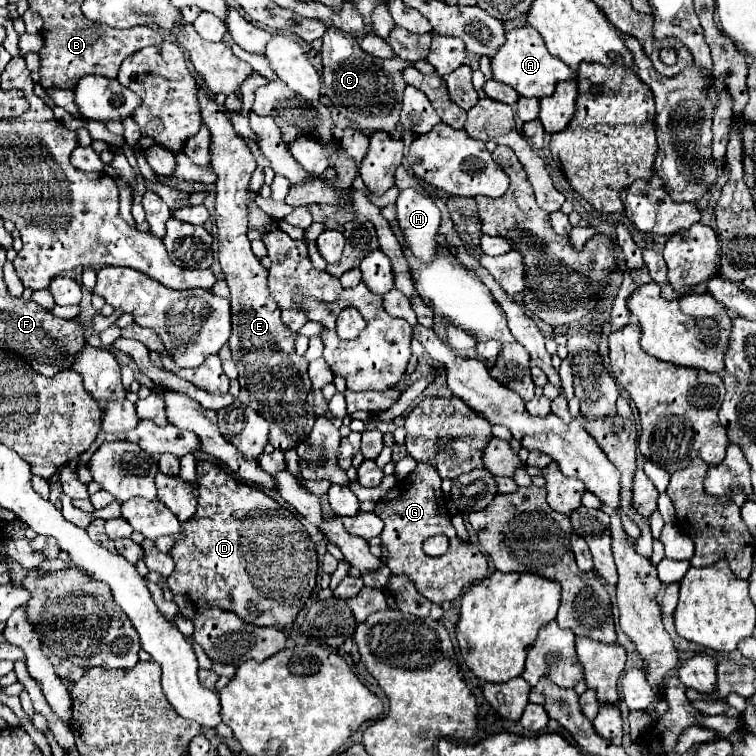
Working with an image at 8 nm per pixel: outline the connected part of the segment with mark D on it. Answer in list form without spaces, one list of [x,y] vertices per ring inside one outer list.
[[[197,468],[197,480],[199,480],[199,488],[201,488],[201,494],[199,494],[199,506],[197,506],[197,512],[191,520],[187,520],[183,524],[183,530],[185,530],[185,538],[175,542],[173,550],[171,550],[171,556],[173,560],[177,562],[173,574],[169,576],[169,588],[171,592],[177,596],[177,594],[183,594],[183,596],[189,596],[193,606],[195,608],[209,608],[209,606],[217,606],[221,610],[231,610],[235,612],[241,620],[249,622],[249,624],[257,624],[257,626],[285,626],[289,628],[295,620],[295,616],[299,614],[299,610],[303,608],[303,604],[307,602],[313,586],[315,586],[315,578],[317,578],[317,554],[315,554],[315,548],[313,548],[313,542],[305,530],[305,526],[301,524],[301,520],[287,508],[283,508],[279,502],[275,502],[271,496],[267,496],[263,490],[259,488],[251,488],[249,484],[243,484],[239,480],[235,480],[233,476],[229,476],[227,472],[199,472]]]

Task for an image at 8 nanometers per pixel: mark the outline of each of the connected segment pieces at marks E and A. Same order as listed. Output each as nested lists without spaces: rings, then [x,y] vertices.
[[[203,84],[199,90],[199,106],[201,106],[201,118],[203,124],[209,126],[213,144],[211,144],[211,164],[217,172],[217,198],[215,198],[215,222],[217,222],[217,232],[219,232],[219,264],[223,268],[227,286],[231,290],[229,302],[231,302],[231,322],[233,322],[233,332],[229,338],[229,346],[233,352],[233,360],[239,370],[239,384],[241,384],[241,394],[239,400],[251,408],[255,408],[259,414],[265,416],[269,422],[269,442],[275,450],[289,450],[295,448],[297,442],[303,442],[307,438],[307,432],[311,432],[313,422],[315,422],[315,412],[313,406],[309,404],[311,400],[311,382],[307,376],[307,360],[303,356],[297,356],[295,352],[295,338],[297,334],[291,332],[283,320],[281,320],[281,310],[275,298],[271,296],[267,288],[267,268],[259,262],[259,258],[251,250],[251,242],[247,238],[247,228],[249,228],[249,200],[257,198],[257,192],[249,190],[249,180],[255,170],[255,156],[251,154],[249,146],[245,140],[241,140],[235,130],[231,120],[225,116],[219,104],[211,96],[207,96]]]
[[[531,26],[515,28],[505,34],[505,44],[491,58],[491,70],[493,70],[493,78],[497,82],[503,82],[503,84],[515,88],[519,96],[527,96],[527,98],[551,96],[557,82],[571,80],[575,76],[567,64],[563,64],[559,58],[555,58],[547,52],[543,38]]]

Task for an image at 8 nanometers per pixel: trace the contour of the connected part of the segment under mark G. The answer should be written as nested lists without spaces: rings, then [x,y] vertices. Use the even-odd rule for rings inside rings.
[[[417,464],[417,468],[407,478],[399,480],[397,486],[375,504],[373,512],[385,522],[381,546],[385,550],[385,562],[389,570],[393,574],[409,576],[415,582],[415,588],[427,600],[435,604],[451,602],[459,598],[469,586],[487,576],[487,558],[479,546],[473,542],[463,542],[457,536],[447,512],[441,478],[435,468],[431,468],[431,464]],[[433,534],[445,534],[449,538],[449,550],[443,556],[427,556],[423,552],[423,542]]]

